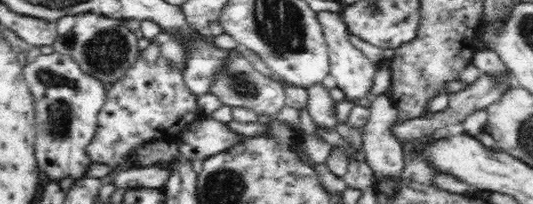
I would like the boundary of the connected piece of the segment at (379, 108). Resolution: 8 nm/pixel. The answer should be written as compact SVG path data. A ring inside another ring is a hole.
M386 94L371 97L371 104L372 106L369 108L370 117L368 122L364 124L361 134L362 147L365 150L365 161L371 166L373 172L377 172L377 174L384 172L396 176L396 174L400 174L400 168L402 168L403 164L400 140L393 131L396 124L396 108L393 107L392 101L388 99Z

